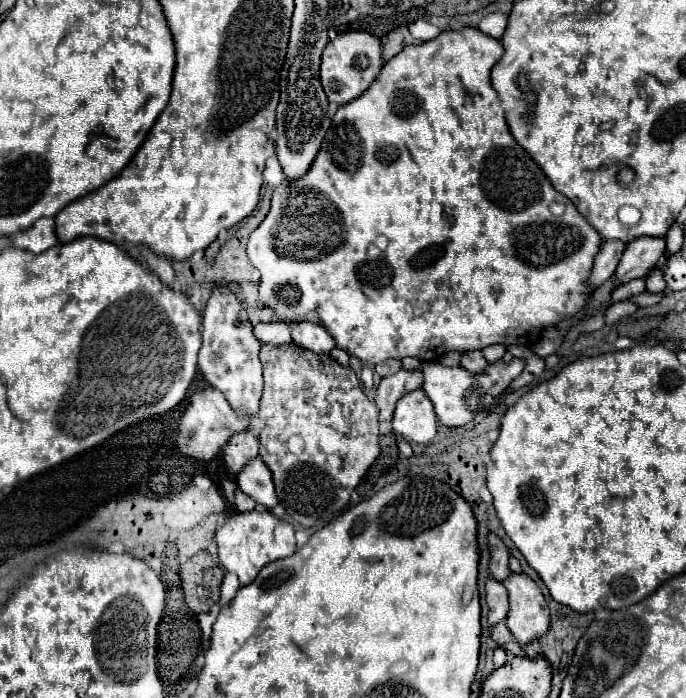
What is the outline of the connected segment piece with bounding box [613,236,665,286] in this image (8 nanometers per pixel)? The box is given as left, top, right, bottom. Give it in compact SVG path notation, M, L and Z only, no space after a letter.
M643 236L641 240L633 240L631 244L625 246L625 252L615 268L615 282L619 282L617 286L633 280L633 278L641 278L645 276L651 268L655 268L665 252L665 238L663 240L651 240L647 236Z

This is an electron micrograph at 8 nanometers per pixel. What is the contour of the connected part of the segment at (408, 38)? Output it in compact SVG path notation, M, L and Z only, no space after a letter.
M397 28L397 30L391 30L387 34L387 38L383 40L383 52L385 52L385 60L393 58L399 50L403 50L405 46L409 44L415 44L417 40L411 36L411 32L407 28Z

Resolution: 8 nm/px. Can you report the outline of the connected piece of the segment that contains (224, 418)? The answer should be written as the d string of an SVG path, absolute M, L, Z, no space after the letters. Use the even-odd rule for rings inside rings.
M205 386L203 390L197 390L191 396L191 404L185 410L185 414L179 420L179 434L177 434L177 450L183 456L191 456L195 460L211 460L213 456L217 456L223 448L223 444L235 434L247 430L247 424L243 424L243 420L239 420L233 412L231 406L227 404L225 396L215 392L215 388Z

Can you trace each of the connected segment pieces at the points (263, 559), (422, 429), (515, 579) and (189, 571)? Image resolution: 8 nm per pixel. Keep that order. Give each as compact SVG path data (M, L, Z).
M255 508L251 512L229 512L225 522L215 532L219 562L227 572L235 572L241 584L249 584L255 580L259 570L279 558L287 558L295 552L295 536L293 526L277 516L273 516L267 508Z
M413 390L397 402L391 422L393 430L413 444L429 444L437 432L437 416L421 390Z
M511 572L503 586L509 592L505 622L515 640L527 644L533 638L543 636L549 628L549 606L537 584L527 574Z
M199 552L181 566L183 592L187 606L195 612L209 612L219 602L219 590L223 582L223 568L211 558L209 552Z

